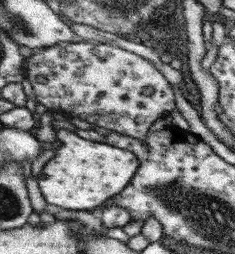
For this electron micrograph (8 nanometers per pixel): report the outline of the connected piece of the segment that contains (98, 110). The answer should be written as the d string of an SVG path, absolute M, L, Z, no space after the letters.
M84 41L60 43L44 48L40 53L34 52L27 57L25 67L26 79L32 84L40 108L78 117L94 126L98 125L136 139L144 140L154 121L170 115L176 108L174 90L166 77L144 57L114 45L96 45Z

